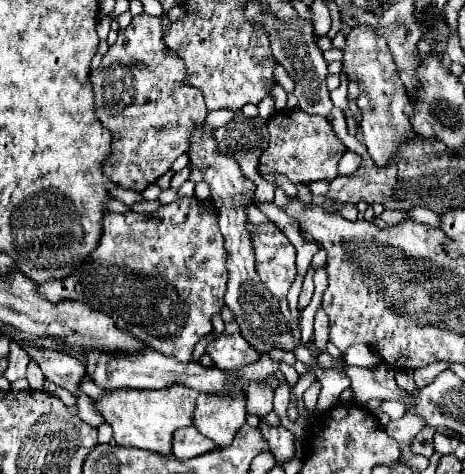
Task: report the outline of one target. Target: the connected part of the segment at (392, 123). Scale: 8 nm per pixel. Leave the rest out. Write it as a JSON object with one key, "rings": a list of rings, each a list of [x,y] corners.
{"rings":[[[355,26],[347,36],[347,48],[343,50],[343,70],[347,72],[349,80],[359,80],[361,86],[357,106],[363,114],[361,130],[365,136],[365,146],[369,148],[375,164],[387,164],[393,160],[393,156],[397,156],[397,148],[411,140],[409,134],[413,132],[413,124],[409,122],[409,116],[413,114],[413,104],[395,72],[385,38],[375,34],[371,26]]]}

